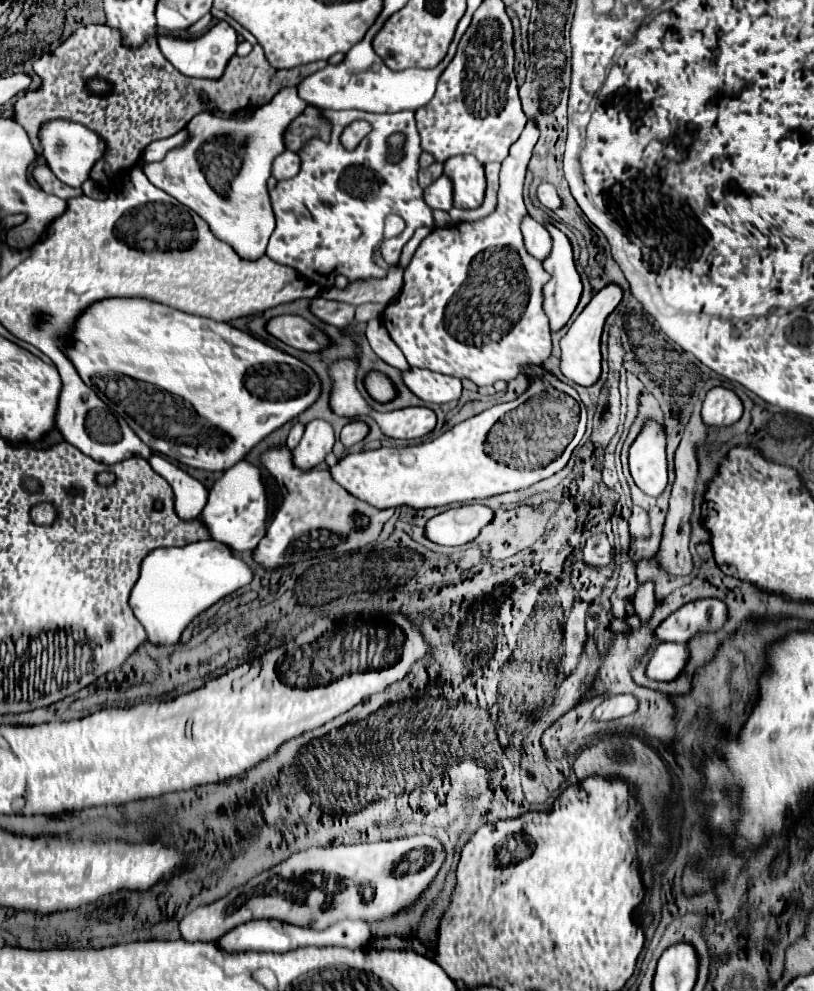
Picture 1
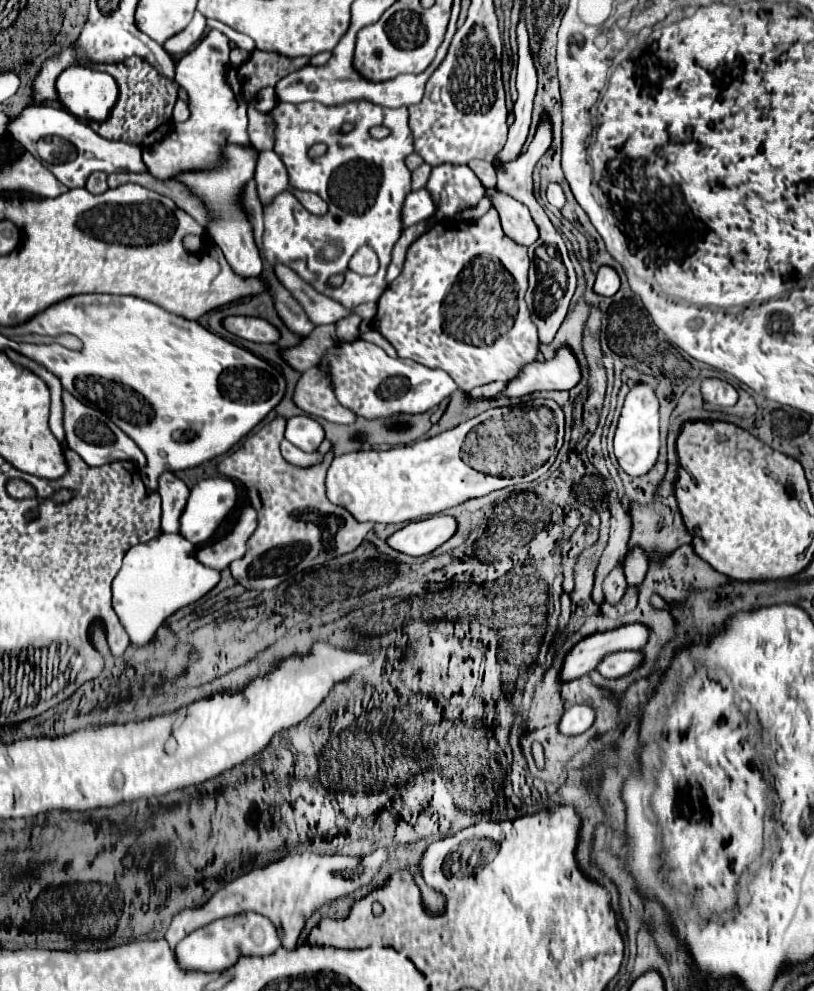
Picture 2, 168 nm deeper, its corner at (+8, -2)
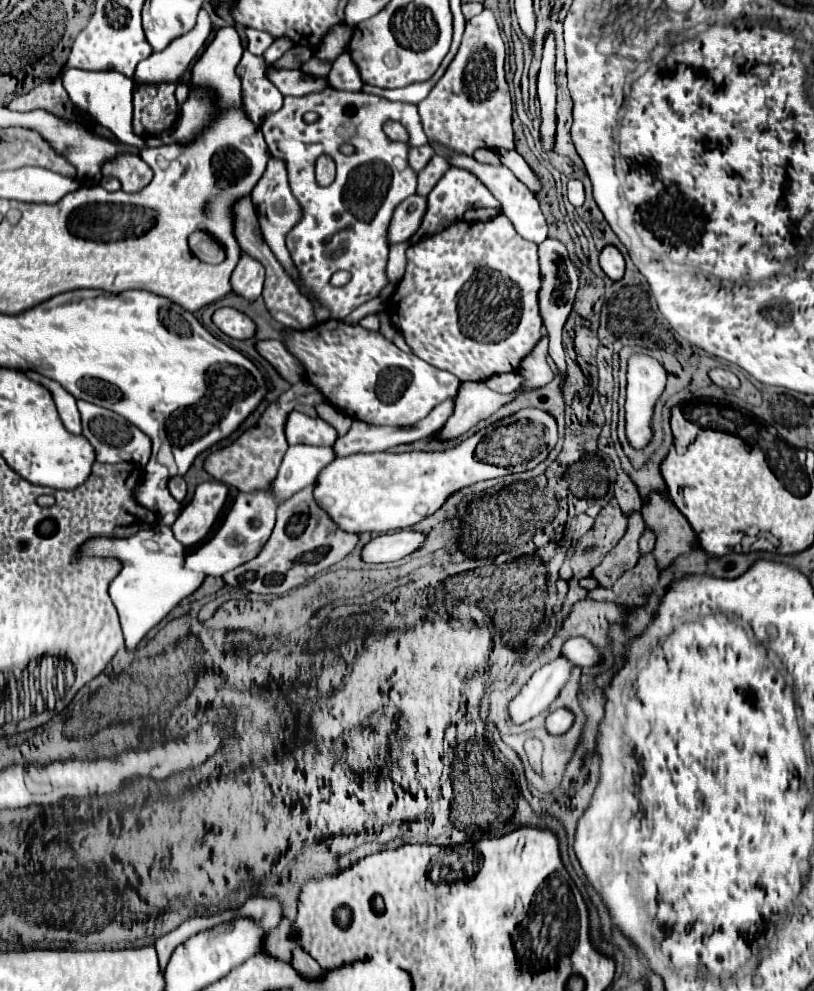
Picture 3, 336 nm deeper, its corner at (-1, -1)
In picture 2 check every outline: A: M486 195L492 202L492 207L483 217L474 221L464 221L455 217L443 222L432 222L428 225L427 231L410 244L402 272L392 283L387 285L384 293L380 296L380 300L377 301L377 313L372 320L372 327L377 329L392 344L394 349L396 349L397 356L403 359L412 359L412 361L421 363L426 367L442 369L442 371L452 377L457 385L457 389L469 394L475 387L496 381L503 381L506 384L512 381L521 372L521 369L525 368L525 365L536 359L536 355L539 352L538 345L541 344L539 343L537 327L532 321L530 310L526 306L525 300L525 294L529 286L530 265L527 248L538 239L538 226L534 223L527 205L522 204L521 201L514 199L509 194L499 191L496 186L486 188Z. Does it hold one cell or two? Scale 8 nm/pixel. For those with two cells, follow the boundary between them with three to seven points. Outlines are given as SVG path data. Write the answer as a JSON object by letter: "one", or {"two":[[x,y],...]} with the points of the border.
{"A":{"two":[[491,208],[497,213],[503,232],[526,248]]}}

